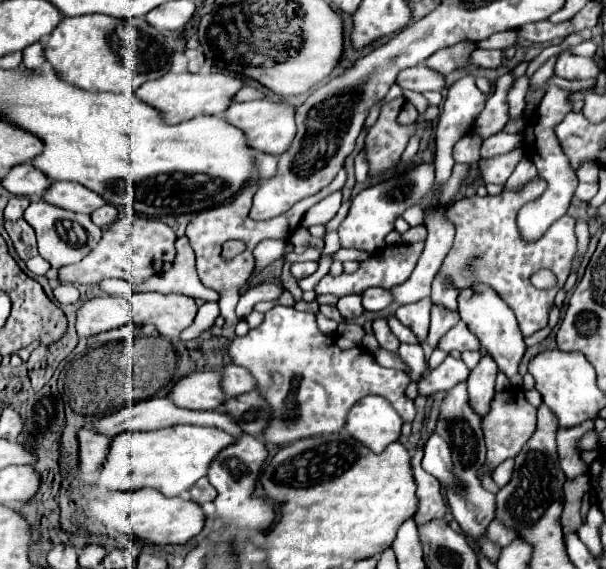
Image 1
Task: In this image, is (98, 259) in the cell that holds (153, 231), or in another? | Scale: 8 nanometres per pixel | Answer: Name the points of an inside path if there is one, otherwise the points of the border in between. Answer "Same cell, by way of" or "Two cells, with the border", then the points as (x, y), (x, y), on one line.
Same cell, by way of (128, 247), (111, 250)

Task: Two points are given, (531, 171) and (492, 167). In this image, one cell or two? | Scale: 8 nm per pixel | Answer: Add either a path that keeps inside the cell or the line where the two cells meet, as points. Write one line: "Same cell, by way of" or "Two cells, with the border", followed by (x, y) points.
Two cells, with the border (504, 185), (507, 183), (507, 180), (511, 177), (511, 174), (513, 174), (515, 168), (517, 167), (517, 164), (519, 164), (524, 155)

